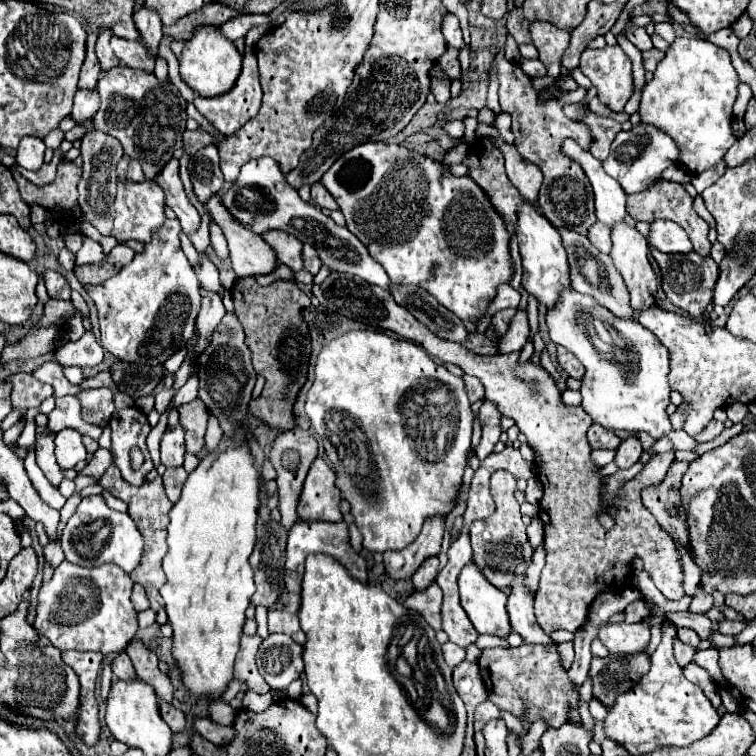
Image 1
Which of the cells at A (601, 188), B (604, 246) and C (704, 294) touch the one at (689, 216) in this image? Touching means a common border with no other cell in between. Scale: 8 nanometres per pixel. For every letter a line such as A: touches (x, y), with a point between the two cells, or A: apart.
A: touches (625, 203)
B: apart
C: touches (700, 254)

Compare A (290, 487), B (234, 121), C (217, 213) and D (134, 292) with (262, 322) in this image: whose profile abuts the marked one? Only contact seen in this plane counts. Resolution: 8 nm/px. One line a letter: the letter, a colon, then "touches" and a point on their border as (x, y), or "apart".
A: touches (288, 429)
B: apart
C: touches (246, 276)
D: apart

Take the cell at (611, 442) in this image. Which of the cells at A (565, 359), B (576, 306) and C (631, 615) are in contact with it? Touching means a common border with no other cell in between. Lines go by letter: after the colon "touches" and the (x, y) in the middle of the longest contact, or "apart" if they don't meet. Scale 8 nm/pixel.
A: apart
B: touches (603, 426)
C: apart

